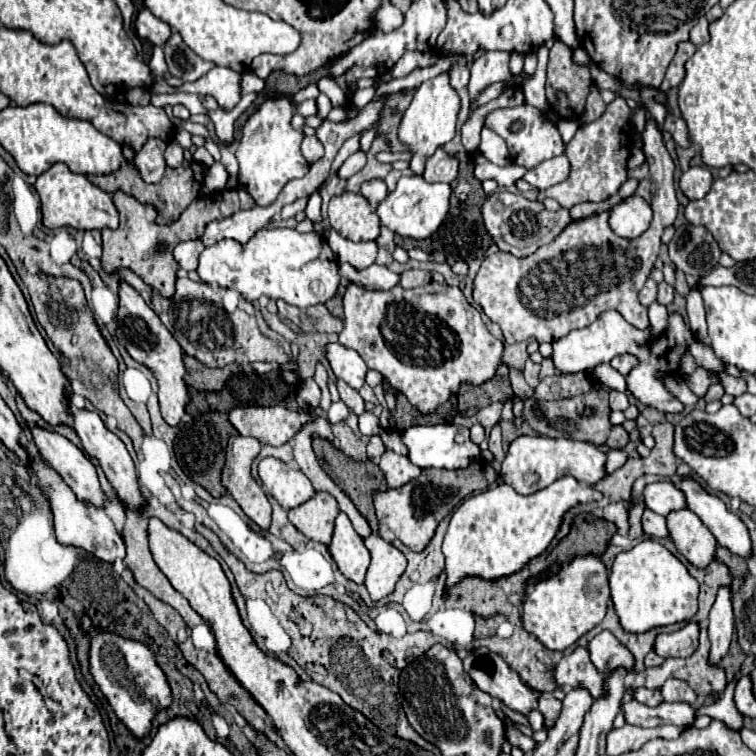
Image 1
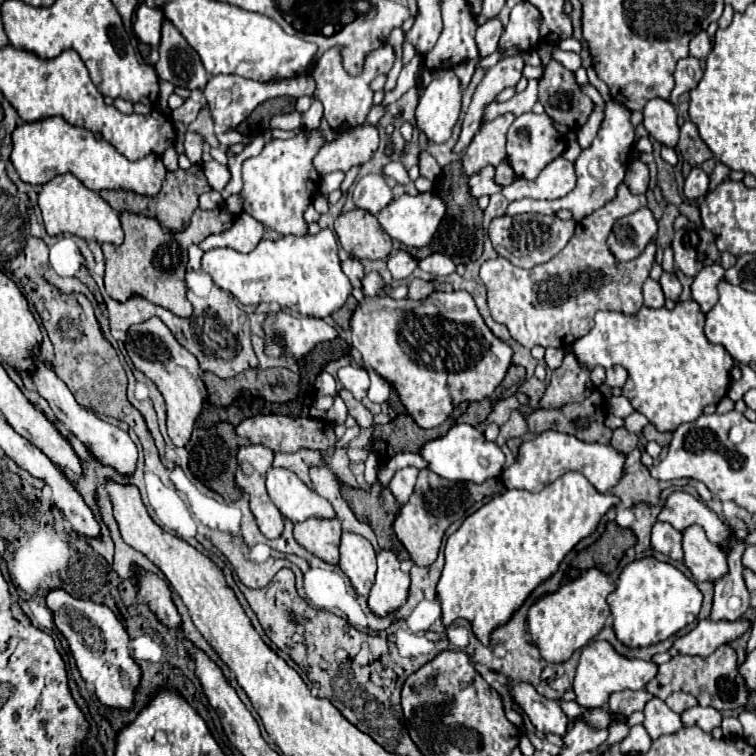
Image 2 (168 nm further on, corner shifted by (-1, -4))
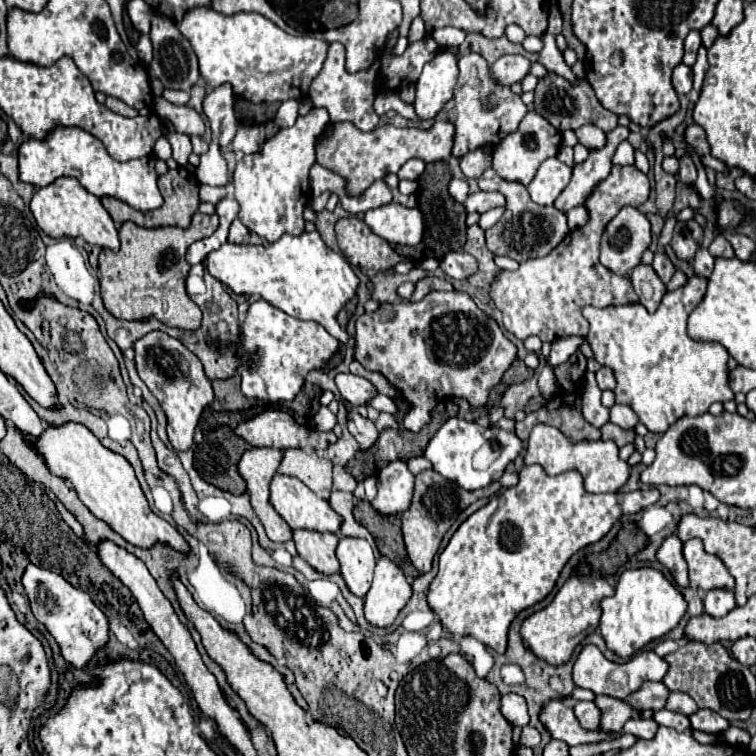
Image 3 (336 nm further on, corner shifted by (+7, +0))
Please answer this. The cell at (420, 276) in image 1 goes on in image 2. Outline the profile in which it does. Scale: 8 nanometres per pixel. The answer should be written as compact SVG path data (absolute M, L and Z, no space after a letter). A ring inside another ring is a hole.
M412 278L410 284L408 284L408 298L410 300L422 300L426 296L430 296L434 292L434 282L426 282L426 280L420 280L420 278Z

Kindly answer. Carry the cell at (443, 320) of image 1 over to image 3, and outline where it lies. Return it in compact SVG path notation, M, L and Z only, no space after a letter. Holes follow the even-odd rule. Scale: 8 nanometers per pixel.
M432 292L420 302L382 304L372 314L362 314L356 320L356 348L354 358L366 368L384 374L412 404L402 425L410 432L418 432L430 422L432 408L444 398L466 398L470 406L478 408L488 402L490 390L502 380L504 372L516 360L516 346L504 336L500 326L484 314L466 292Z

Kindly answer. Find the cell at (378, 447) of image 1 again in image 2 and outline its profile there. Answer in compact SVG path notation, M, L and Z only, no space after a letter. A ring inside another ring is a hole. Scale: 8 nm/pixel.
M370 451L365 460L365 479L369 486L371 486L377 479L377 472L379 466L379 459L375 452Z

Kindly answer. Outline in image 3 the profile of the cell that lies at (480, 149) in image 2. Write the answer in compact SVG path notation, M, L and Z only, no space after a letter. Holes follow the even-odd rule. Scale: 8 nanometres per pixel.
M480 148L476 152L470 152L460 160L460 168L466 174L466 178L480 178L480 174L490 166L492 166L490 148Z

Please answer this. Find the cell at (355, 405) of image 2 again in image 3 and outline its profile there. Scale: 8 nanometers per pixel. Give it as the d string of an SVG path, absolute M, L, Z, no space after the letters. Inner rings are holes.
M356 410L348 412L348 430L358 440L362 452L368 450L378 440L378 430L374 422L370 422L368 418L362 418Z

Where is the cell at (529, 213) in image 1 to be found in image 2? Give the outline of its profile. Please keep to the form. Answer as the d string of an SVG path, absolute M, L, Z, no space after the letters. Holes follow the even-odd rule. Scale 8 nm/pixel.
M514 214L514 216L498 216L488 226L488 236L496 248L496 252L508 258L514 266L520 268L534 268L536 264L548 262L554 254L558 254L574 234L574 220L562 222L556 216L542 216L542 214ZM544 220L544 230L542 230ZM564 224L564 226L562 226Z

